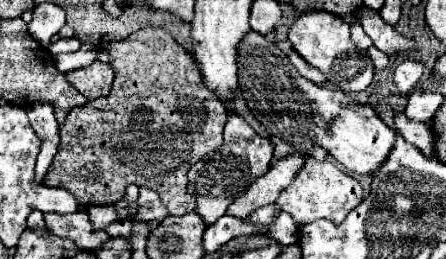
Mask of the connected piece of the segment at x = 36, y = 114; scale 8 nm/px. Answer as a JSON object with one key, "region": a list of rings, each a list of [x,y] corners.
{"region":[[[34,102],[28,108],[28,118],[34,128],[34,132],[42,140],[42,148],[38,154],[38,164],[36,164],[36,180],[40,182],[42,176],[46,174],[48,166],[52,164],[52,158],[58,148],[58,122],[54,118],[54,106],[50,102]]]}

